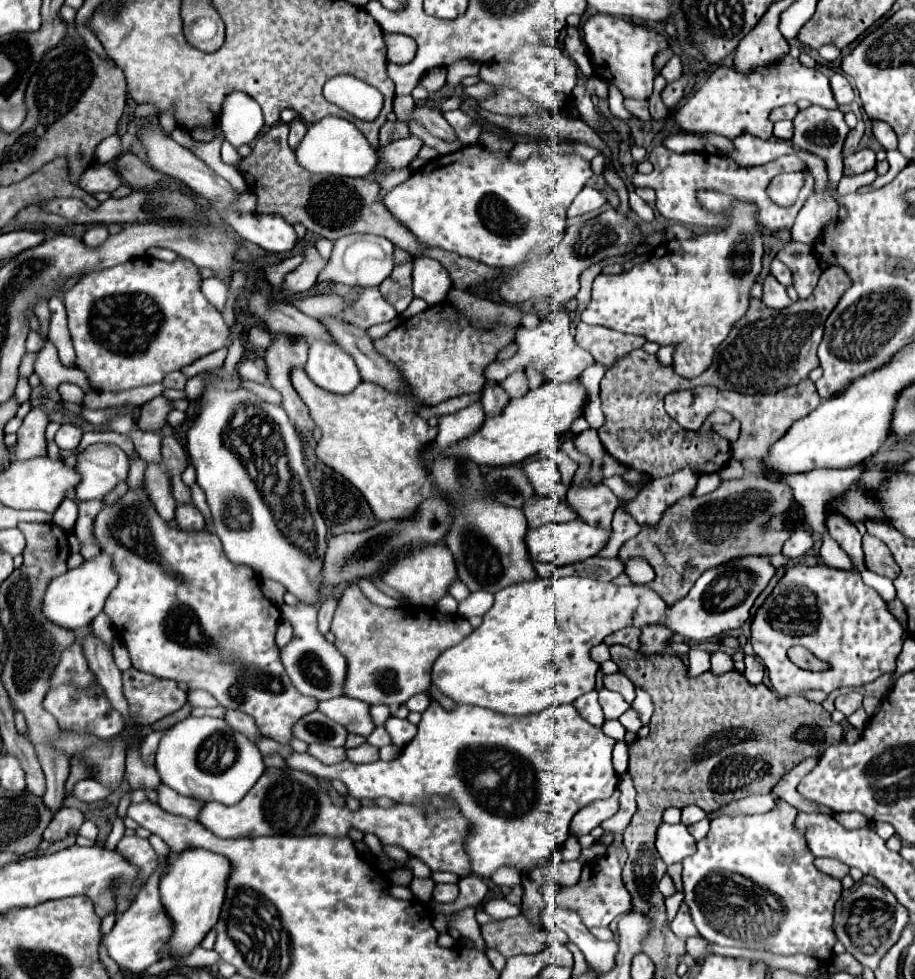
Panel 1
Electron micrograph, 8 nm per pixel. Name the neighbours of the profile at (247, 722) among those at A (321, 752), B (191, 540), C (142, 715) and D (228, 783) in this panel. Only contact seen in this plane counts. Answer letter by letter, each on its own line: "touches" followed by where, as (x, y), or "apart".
A: apart
B: touches (247, 714)
C: apart
D: touches (238, 730)

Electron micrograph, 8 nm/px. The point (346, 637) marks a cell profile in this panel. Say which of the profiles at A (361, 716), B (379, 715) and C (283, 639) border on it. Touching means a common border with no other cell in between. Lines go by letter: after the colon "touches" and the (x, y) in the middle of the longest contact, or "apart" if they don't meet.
A: touches (358, 699)
B: touches (380, 703)
C: apart

